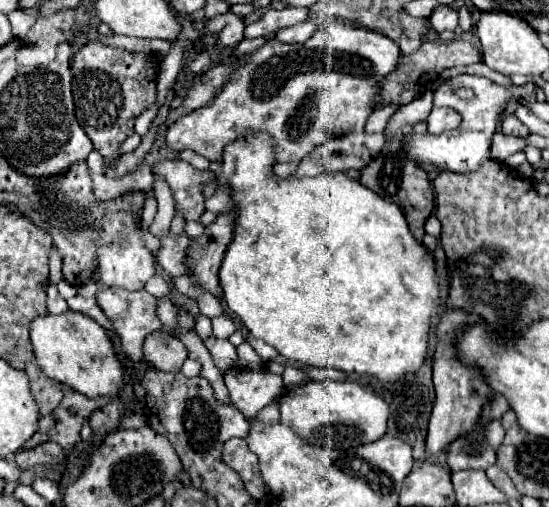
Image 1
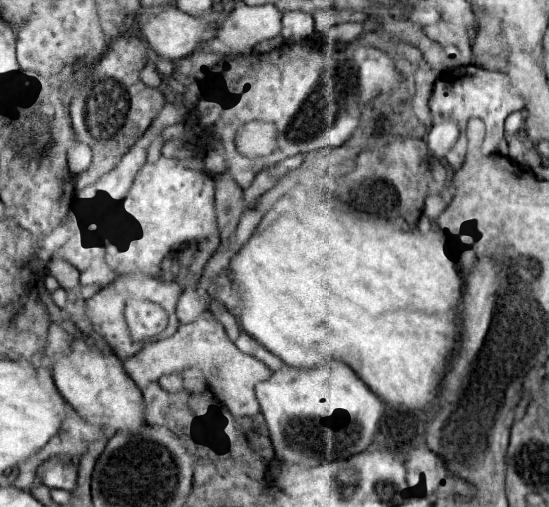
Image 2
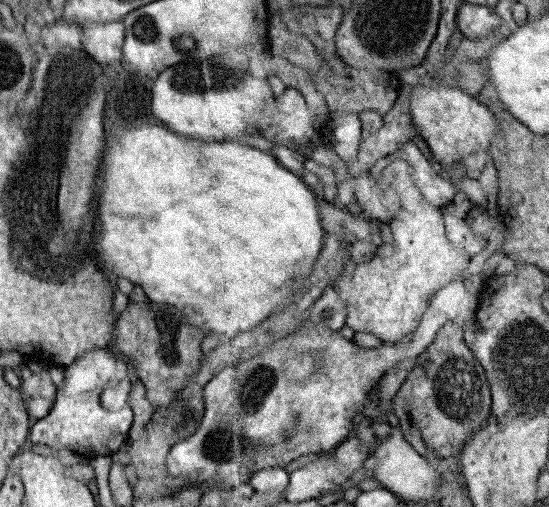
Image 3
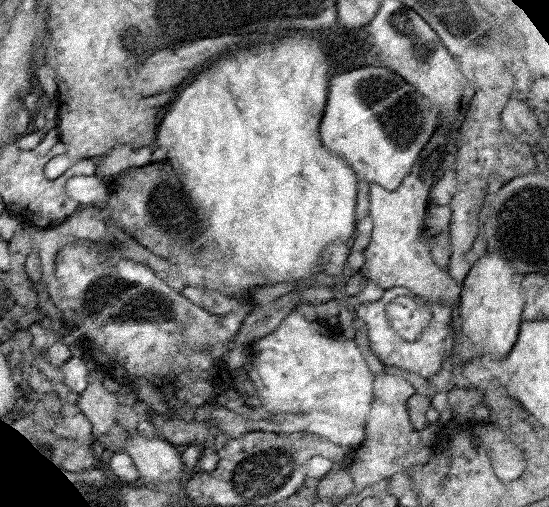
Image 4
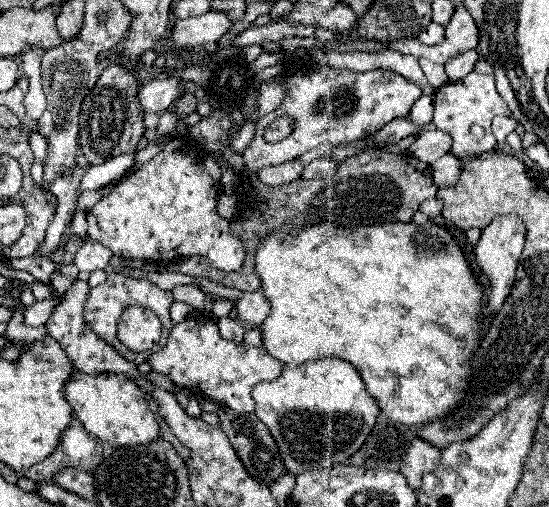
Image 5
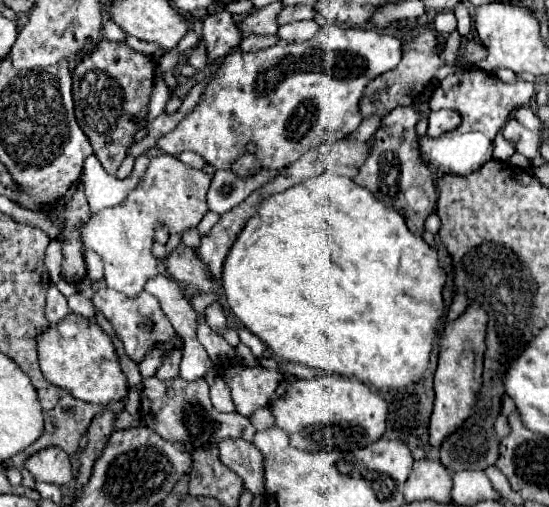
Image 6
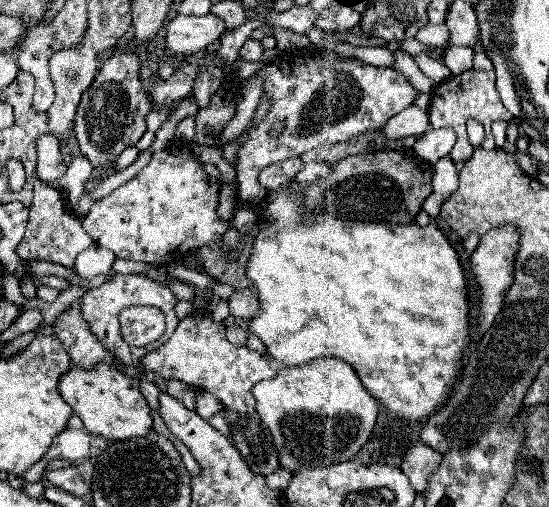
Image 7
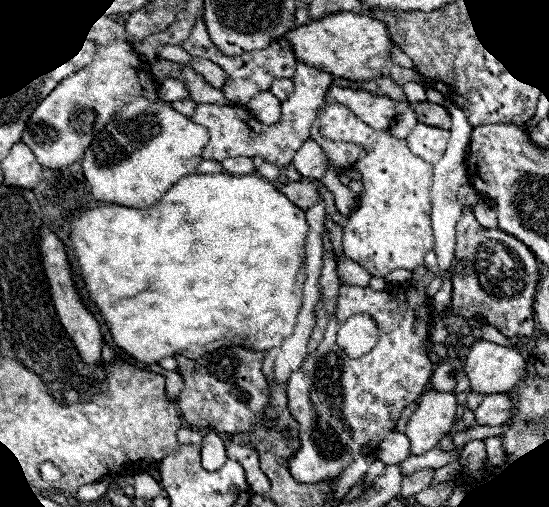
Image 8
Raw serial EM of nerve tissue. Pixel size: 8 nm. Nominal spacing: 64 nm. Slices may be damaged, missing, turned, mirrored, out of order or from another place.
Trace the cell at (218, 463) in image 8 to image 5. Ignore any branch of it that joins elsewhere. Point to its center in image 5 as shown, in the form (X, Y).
(431, 144)

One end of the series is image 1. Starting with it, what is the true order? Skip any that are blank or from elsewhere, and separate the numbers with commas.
1, 6, 3, 8, 2, 4, 7, 5

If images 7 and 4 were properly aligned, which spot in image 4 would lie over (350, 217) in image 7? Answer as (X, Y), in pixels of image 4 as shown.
(200, 215)

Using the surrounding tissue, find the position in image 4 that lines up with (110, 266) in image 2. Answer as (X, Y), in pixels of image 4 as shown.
(383, 377)

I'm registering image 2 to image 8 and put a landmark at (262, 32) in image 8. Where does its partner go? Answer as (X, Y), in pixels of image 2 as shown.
(152, 438)

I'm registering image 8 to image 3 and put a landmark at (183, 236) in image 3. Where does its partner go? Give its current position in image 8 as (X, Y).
(188, 288)

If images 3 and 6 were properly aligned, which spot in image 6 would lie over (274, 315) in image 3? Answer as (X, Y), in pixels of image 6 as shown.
(280, 192)

